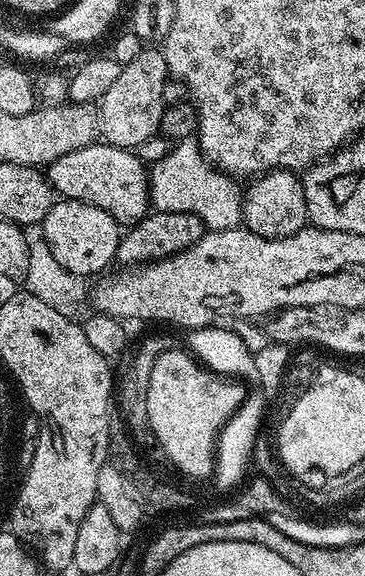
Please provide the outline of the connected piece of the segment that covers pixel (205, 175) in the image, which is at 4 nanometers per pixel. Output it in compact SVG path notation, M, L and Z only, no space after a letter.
M189 136L169 149L162 160L153 163L149 173L149 201L156 210L198 215L211 231L230 230L235 229L243 219L243 195L241 187L237 186L231 175L217 171L208 162L199 139Z

